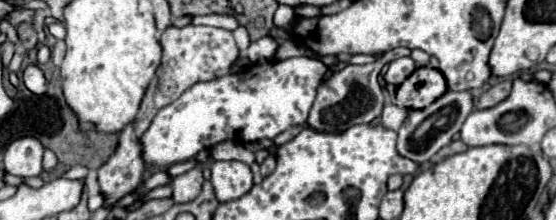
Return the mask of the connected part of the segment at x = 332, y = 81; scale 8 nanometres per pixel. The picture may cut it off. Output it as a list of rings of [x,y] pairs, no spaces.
[[[407,47],[403,49],[395,49],[391,53],[385,53],[381,59],[377,59],[375,63],[369,65],[347,65],[345,69],[333,73],[329,79],[325,79],[325,83],[319,87],[317,91],[317,99],[311,107],[307,125],[313,127],[315,131],[323,131],[323,133],[341,133],[353,125],[361,125],[361,123],[371,123],[375,117],[381,115],[383,109],[383,91],[377,83],[381,67],[385,63],[389,63],[393,57],[399,55],[409,55],[411,51]]]

